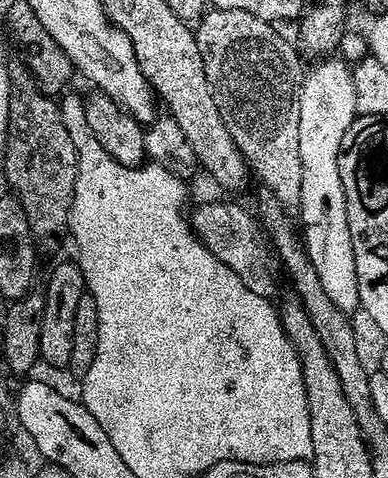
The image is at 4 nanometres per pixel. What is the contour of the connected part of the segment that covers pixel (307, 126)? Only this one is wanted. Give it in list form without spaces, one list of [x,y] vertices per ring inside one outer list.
[[[326,57],[310,72],[305,72],[298,88],[300,101],[300,205],[297,214],[300,219],[300,236],[306,248],[306,256],[316,269],[316,277],[320,277],[320,285],[324,285],[324,293],[336,304],[336,309],[347,313],[357,312],[361,308],[360,285],[356,281],[356,253],[352,253],[352,233],[348,229],[348,209],[344,197],[344,181],[340,181],[340,165],[338,158],[342,152],[344,133],[352,126],[358,115],[356,109],[356,85],[352,85],[353,70],[338,60],[338,57]]]

